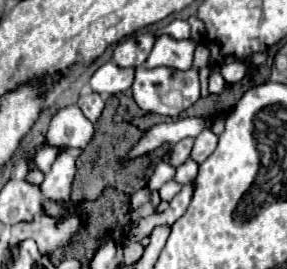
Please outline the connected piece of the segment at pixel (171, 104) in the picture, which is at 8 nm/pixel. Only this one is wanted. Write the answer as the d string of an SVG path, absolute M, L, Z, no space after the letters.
M203 44L197 46L195 50L195 62L193 68L181 72L181 70L169 70L169 68L157 68L157 70L147 70L147 68L137 68L135 70L135 82L133 82L133 98L137 106L145 112L155 112L161 116L171 116L177 118L183 110L187 110L191 104L199 100L199 76L197 70L201 66L209 64L209 52L205 50Z

